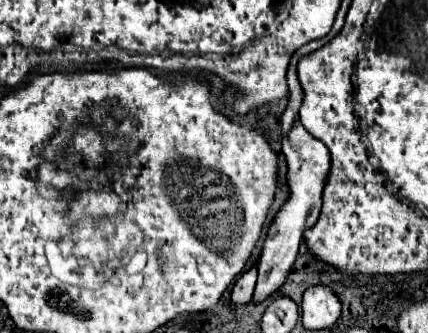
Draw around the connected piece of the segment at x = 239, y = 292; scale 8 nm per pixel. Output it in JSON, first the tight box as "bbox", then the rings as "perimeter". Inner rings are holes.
{"bbox":[230,268,256,306],"perimeter":[[[256,268],[244,272],[236,286],[232,288],[232,298],[230,298],[230,304],[232,306],[242,306],[242,304],[248,304],[252,300],[252,292],[254,292],[254,284],[256,284]]]}

